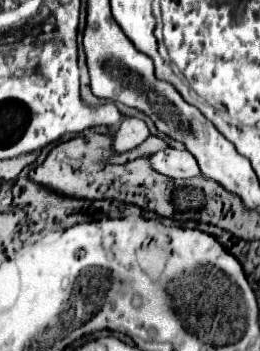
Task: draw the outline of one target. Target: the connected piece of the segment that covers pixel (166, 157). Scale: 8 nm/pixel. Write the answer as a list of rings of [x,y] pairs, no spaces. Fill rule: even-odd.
[[[165,149],[151,156],[150,163],[157,173],[171,179],[189,179],[199,175],[199,165],[189,151]]]

